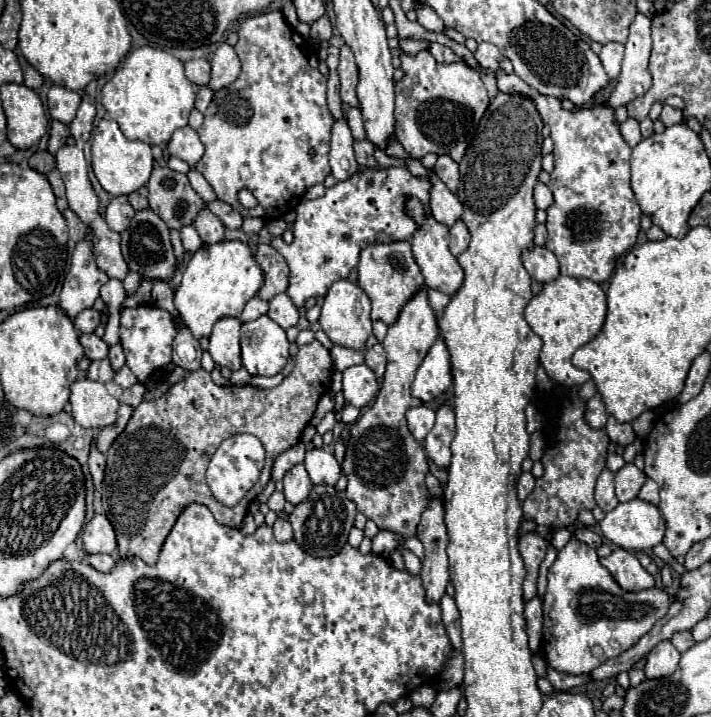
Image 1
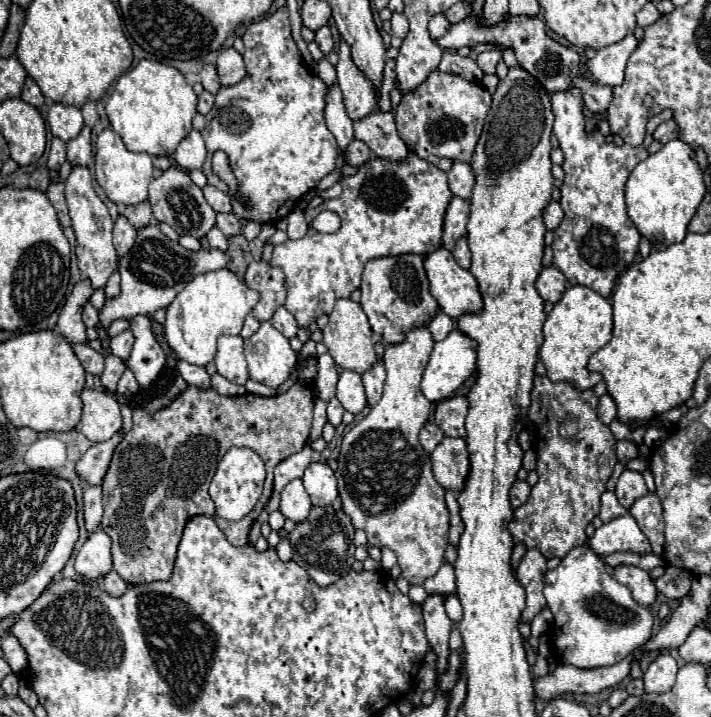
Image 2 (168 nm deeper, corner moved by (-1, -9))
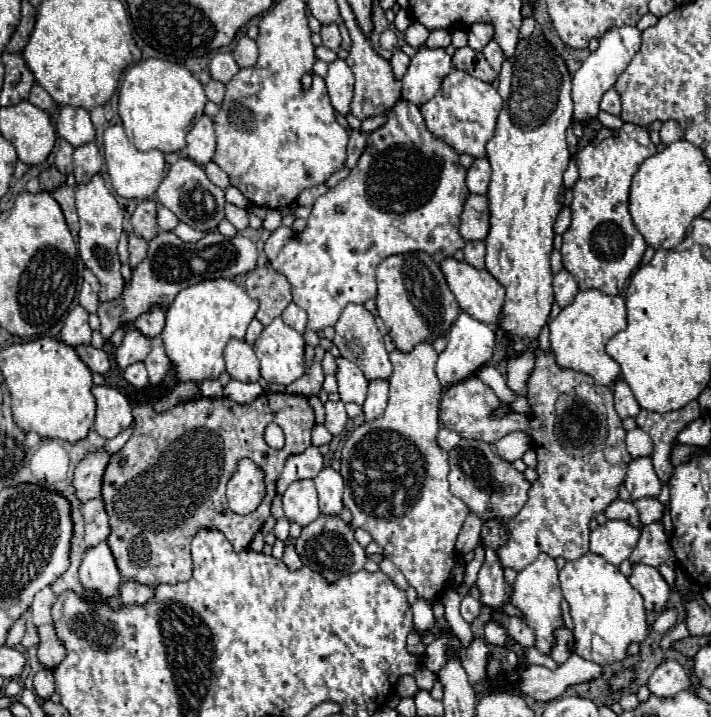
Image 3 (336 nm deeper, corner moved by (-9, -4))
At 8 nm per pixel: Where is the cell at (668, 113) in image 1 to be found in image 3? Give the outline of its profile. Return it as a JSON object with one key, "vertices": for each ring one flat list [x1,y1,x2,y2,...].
{"vertices":[[666,121,660,129,660,137,662,137,662,143,664,145,670,145,672,141,678,141,684,137,684,131,682,127,676,123,676,121]]}

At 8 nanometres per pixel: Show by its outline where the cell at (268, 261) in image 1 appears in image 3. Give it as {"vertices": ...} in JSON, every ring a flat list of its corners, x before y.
{"vertices":[[268,265,256,267,246,277,248,277,246,279,248,295,260,301,260,309,256,313,256,319,262,325,268,325,292,301,292,287,280,271,272,269]]}

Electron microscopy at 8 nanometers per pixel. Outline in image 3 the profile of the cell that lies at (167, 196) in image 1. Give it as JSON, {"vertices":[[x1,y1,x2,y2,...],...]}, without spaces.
{"vertices":[[188,157,178,159,170,167,168,175,158,185,156,201,162,203,164,207,168,207,182,223,188,223,190,227,204,231,204,233,208,233,210,229,214,231,218,227,218,223,224,219,224,205,226,205,224,191,220,187,216,187,214,183,210,183,204,169]]}

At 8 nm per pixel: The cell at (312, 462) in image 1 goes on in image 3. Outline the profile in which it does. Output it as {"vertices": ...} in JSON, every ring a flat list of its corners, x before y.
{"vertices":[[324,467,316,475,316,489,318,489,318,501,322,513,340,513,342,511,342,489,344,481,338,471,332,467]]}

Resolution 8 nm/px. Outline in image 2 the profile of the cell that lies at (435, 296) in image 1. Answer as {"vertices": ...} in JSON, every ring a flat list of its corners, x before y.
{"vertices":[[438,310,438,314,428,324,428,330,436,342,444,340,452,328,454,328,454,320,450,316,446,316,442,310]]}

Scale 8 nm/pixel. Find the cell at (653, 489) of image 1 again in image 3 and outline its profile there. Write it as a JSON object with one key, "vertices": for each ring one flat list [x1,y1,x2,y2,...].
{"vertices":[[644,497,634,501,638,513,640,513,640,523,650,525,656,521,664,521,664,507,656,497]]}

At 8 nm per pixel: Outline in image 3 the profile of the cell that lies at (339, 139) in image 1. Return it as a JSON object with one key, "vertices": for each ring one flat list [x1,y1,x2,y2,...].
{"vertices":[[336,59,328,65,326,89,328,89,334,111,338,111,342,117,350,115,350,103,354,95,354,77,346,61]]}

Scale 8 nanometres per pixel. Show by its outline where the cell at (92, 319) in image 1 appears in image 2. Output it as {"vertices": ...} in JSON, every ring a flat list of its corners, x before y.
{"vertices":[[84,304,84,310,82,310,82,320,88,328,94,328,98,326,98,310,92,306,92,304]]}

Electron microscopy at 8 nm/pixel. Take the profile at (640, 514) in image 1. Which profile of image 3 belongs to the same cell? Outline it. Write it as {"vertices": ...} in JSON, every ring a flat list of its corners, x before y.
{"vertices":[[606,521,590,533,590,551,602,555,612,565,620,565,624,559,628,559,638,539,640,529,628,521]]}

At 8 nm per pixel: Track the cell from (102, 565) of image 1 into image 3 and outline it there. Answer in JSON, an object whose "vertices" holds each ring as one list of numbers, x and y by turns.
{"vertices":[[122,581,120,583,120,599,124,605,142,605,152,597,154,589,136,581]]}

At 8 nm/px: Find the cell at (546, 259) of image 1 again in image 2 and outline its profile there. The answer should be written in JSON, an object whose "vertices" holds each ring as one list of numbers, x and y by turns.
{"vertices":[[548,266,540,272,540,276,536,280,536,290,540,292,540,296,544,300,556,304,562,298,564,290,566,290,566,278,558,268]]}

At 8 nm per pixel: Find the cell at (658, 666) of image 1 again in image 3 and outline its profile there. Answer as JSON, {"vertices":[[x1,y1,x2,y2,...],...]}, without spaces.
{"vertices":[[668,659,660,663,648,681,648,689,658,697,672,697,678,691,690,687,692,687,690,677,676,659]]}

